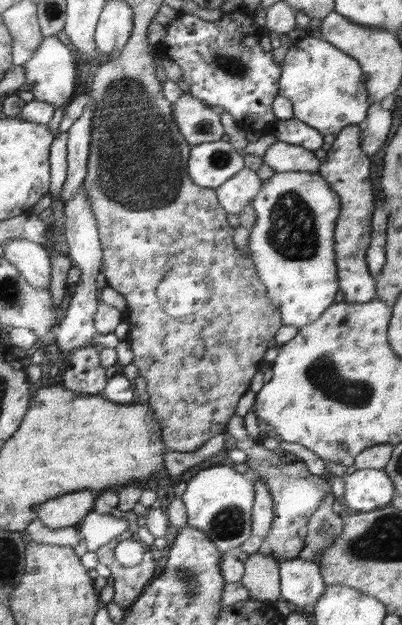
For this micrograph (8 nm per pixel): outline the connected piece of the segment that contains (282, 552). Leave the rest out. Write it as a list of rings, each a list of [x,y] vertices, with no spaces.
[[[234,415],[226,423],[225,433],[232,435],[236,439],[236,448],[246,453],[245,463],[249,469],[249,475],[256,476],[266,482],[266,486],[273,495],[274,519],[273,525],[268,534],[266,534],[265,545],[275,559],[294,559],[300,551],[305,550],[304,541],[298,535],[298,529],[306,525],[308,517],[316,513],[318,506],[322,505],[322,500],[332,492],[332,487],[324,478],[310,475],[304,467],[304,461],[298,457],[284,454],[278,450],[264,448],[263,445],[256,444],[247,434],[244,427],[244,417]]]

